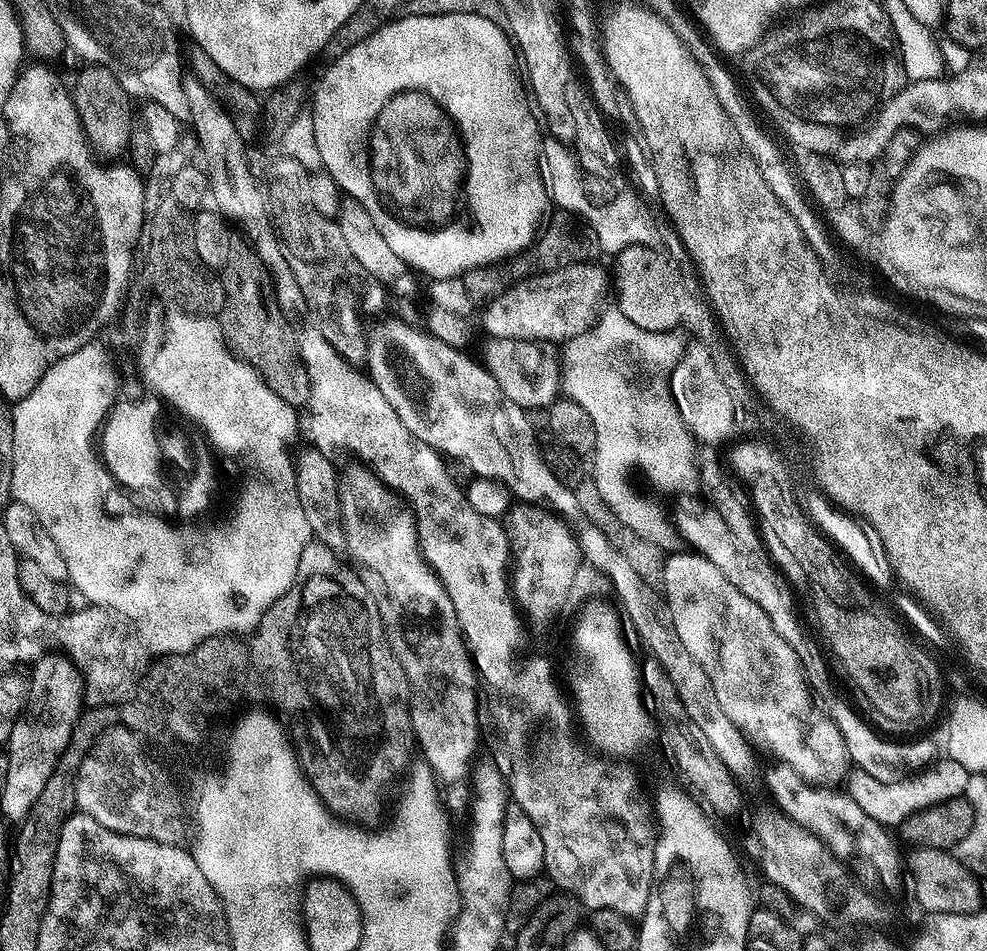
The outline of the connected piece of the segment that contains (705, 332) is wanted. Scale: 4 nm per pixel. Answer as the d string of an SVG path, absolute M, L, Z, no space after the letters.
M634 244L615 255L616 266L612 268L612 282L614 292L618 294L617 307L624 313L630 322L636 326L651 332L675 331L688 322L700 333L696 336L697 341L706 345L712 351L719 351L722 342L724 343L723 329L718 325L715 313L707 300L703 289L703 283L697 274L694 261L687 250L681 246L675 246L668 250L656 250L651 245Z

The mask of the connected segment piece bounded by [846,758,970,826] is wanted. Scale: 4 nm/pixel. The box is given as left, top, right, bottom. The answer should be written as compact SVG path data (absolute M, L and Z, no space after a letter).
M950 758L943 759L937 759L898 782L878 782L878 778L870 774L859 770L851 771L846 781L846 795L854 798L854 802L862 806L862 810L875 824L898 826L910 818L910 814L918 814L918 810L926 810L930 806L938 806L942 802L963 796L970 775L966 766Z

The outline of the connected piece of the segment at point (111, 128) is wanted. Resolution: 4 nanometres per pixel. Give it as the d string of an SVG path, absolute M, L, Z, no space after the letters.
M84 66L84 69L76 76L76 85L73 83L70 91L80 125L89 145L101 157L120 158L120 155L123 157L134 127L134 108L132 112L133 101L126 89L118 82L118 78L114 78L114 74L105 68Z

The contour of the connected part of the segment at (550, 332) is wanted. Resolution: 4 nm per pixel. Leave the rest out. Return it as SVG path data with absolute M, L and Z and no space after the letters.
M567 264L565 268L557 268L550 272L542 272L529 276L508 288L501 296L491 300L483 309L484 328L488 336L498 338L514 338L515 340L539 340L541 342L567 342L573 340L578 334L590 330L600 318L609 303L610 272L600 264Z

